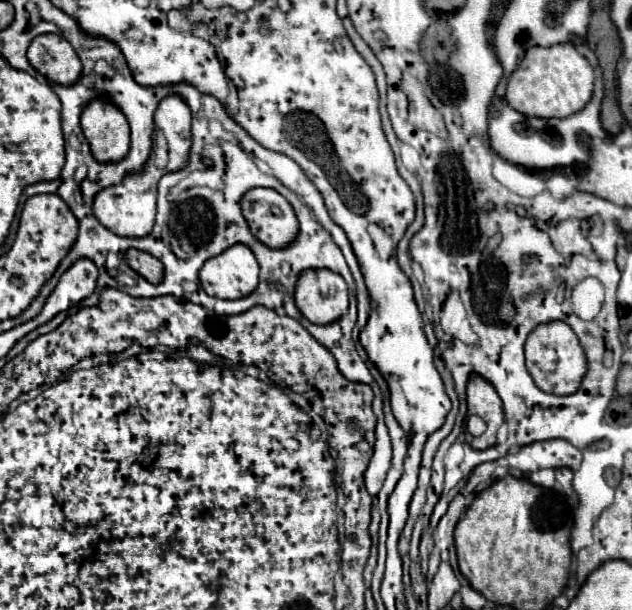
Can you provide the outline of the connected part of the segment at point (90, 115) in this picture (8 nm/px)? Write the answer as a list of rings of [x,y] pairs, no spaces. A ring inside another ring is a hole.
[[[107,95],[95,97],[81,113],[81,129],[101,163],[119,161],[129,151],[129,121]]]

